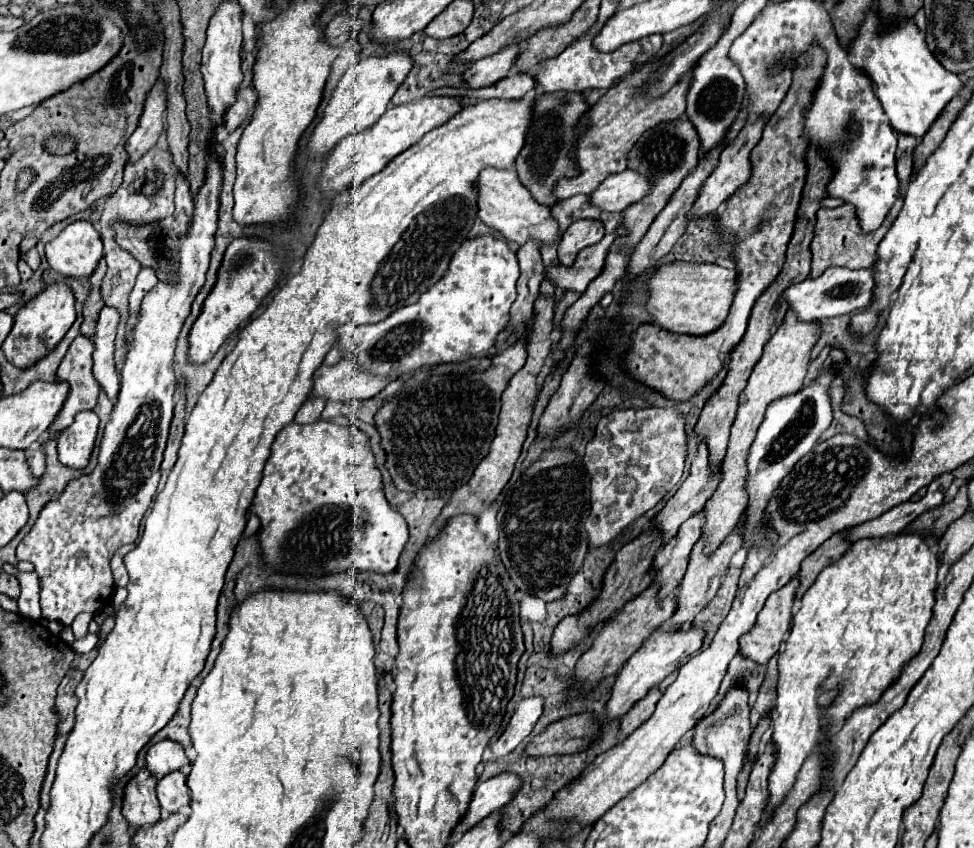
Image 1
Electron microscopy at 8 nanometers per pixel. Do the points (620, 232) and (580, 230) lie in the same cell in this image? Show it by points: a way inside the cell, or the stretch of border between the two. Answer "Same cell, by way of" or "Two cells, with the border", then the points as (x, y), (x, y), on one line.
Two cells, with the border (560, 265), (565, 267), (573, 266), (578, 252), (588, 248), (588, 246), (597, 244), (605, 234)

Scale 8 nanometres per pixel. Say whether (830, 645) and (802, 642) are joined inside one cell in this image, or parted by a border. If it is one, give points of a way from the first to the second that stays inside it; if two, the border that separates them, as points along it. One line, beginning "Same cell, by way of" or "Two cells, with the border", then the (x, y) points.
Same cell, by way of (825, 636)

